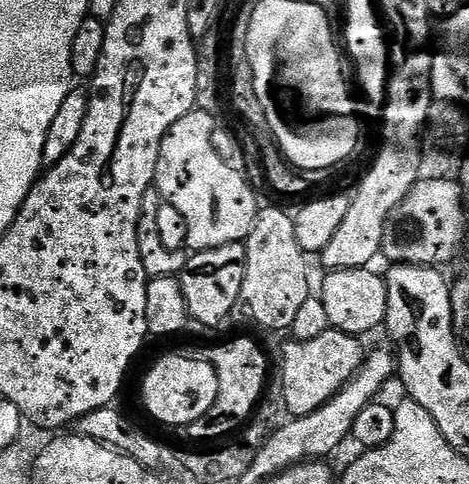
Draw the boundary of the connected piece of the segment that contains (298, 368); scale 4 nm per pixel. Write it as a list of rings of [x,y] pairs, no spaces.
[[[328,330],[321,334],[321,338],[309,338],[309,342],[294,338],[288,341],[283,348],[283,373],[280,374],[279,380],[283,383],[283,404],[291,411],[292,417],[313,414],[318,408],[325,406],[353,379],[365,359],[364,341],[358,336],[350,336],[344,332]]]

